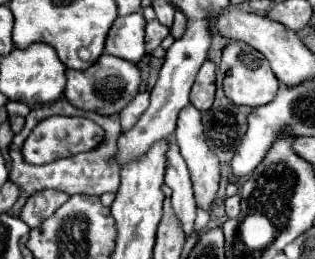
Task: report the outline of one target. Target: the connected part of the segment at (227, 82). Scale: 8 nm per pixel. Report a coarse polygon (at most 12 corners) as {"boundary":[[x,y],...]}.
{"boundary":[[229,42],[219,70],[233,104],[263,106],[279,80],[249,44]]}

